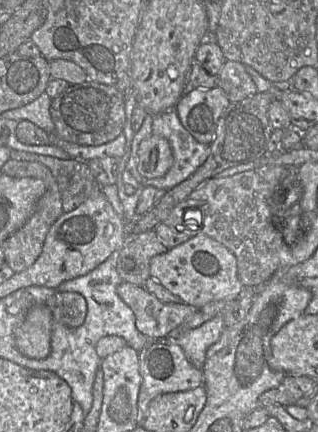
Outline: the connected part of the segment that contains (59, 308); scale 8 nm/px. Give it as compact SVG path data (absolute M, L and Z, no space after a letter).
M56 292L45 303L56 322L70 328L81 326L86 318L87 303L77 292Z

